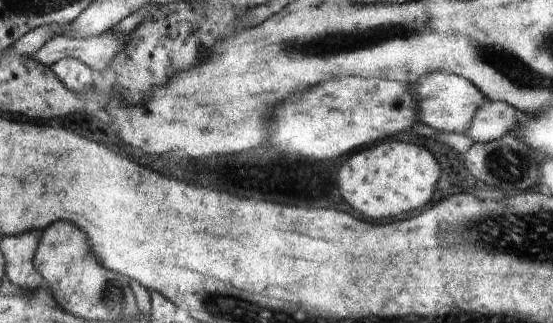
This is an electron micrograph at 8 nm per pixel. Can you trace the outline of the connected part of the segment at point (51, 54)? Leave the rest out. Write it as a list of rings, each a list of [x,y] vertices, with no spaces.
[[[55,35],[32,55],[36,61],[51,67],[59,59],[72,57],[78,59],[94,69],[102,71],[108,66],[110,59],[123,49],[125,37],[114,39],[108,35],[100,37],[70,38],[69,36]]]

